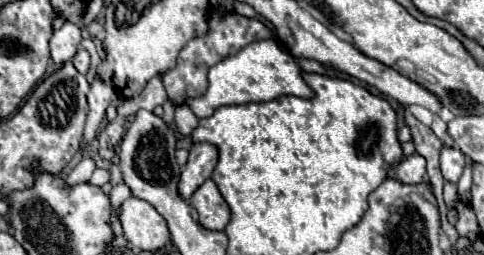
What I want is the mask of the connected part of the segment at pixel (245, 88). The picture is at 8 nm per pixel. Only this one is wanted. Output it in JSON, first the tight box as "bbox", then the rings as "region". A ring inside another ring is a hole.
{"bbox":[183,39,311,117],"region":[[[273,39],[255,41],[243,47],[239,53],[225,57],[223,61],[219,61],[209,69],[207,81],[209,81],[209,87],[203,95],[187,97],[183,101],[183,105],[187,105],[197,117],[209,117],[217,107],[223,107],[223,105],[261,103],[261,101],[271,101],[279,95],[311,97],[311,89],[307,89],[307,83],[303,81],[299,65]]]}

